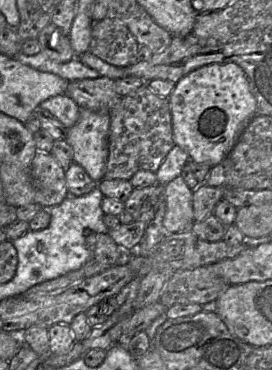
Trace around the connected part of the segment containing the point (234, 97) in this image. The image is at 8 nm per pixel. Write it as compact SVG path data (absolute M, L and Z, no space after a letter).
M214 63L191 71L175 84L168 102L175 145L188 154L189 160L211 167L225 158L245 126L256 115L256 99L251 92L248 79L243 69L235 63Z

